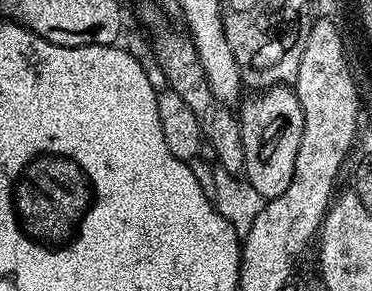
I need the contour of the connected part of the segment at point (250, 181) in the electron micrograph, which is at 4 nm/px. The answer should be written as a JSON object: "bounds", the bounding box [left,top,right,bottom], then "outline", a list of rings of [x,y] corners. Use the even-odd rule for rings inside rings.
{"bounds":[239,85,303,200],"outline":[[[288,85],[271,86],[244,99],[239,106],[241,120],[241,147],[245,157],[243,178],[255,193],[263,200],[283,196],[291,176],[295,176],[295,156],[299,153],[299,140],[303,140],[303,108],[297,99],[296,89]]]}

